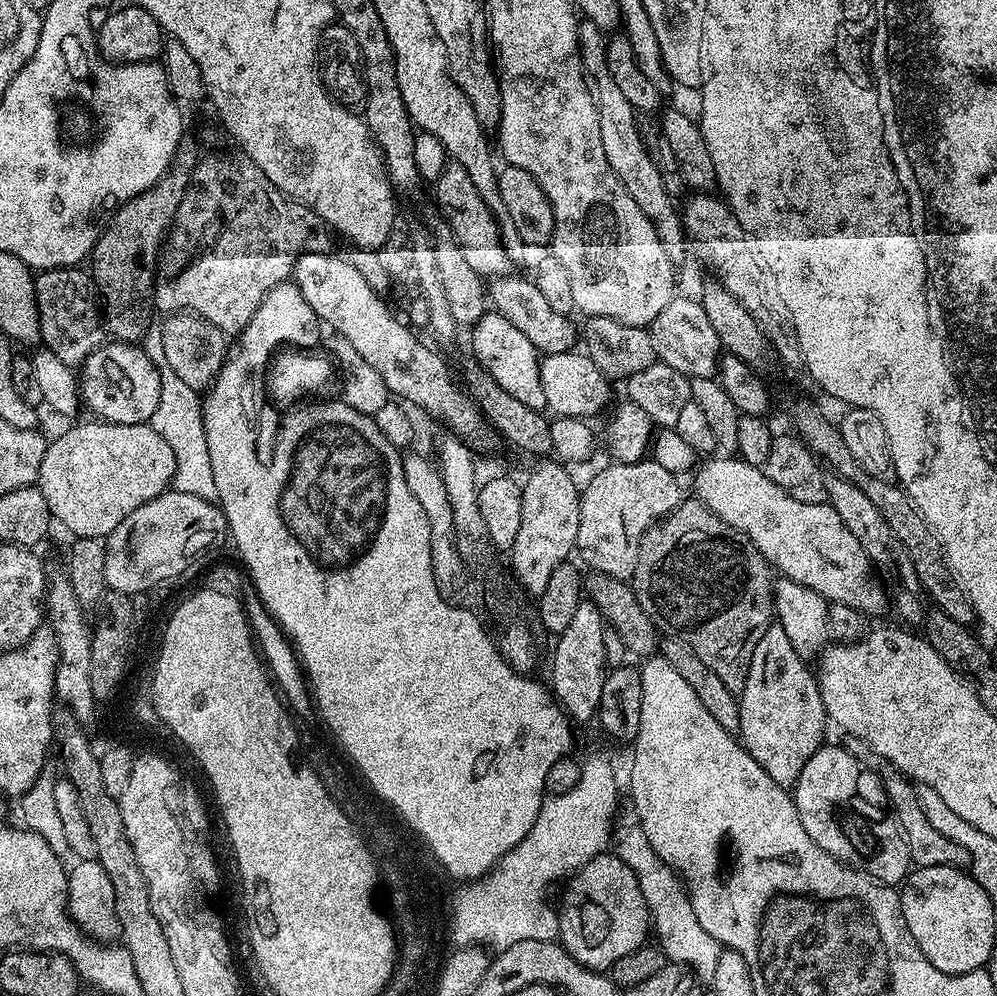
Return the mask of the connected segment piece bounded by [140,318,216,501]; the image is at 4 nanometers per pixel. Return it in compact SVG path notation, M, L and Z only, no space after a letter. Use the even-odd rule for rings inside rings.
M154 318L140 341L144 352L160 372L158 406L155 407L149 423L156 433L162 434L174 450L176 470L172 484L175 491L182 494L194 494L203 500L215 501L214 470L211 467L209 443L205 434L203 403L199 391L186 385L186 382L183 382L182 378L179 378L170 364L166 362L163 329L163 321Z

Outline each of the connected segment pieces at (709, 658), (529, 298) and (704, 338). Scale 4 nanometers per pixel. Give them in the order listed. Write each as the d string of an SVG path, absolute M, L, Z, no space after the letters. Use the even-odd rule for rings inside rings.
M695 498L685 499L673 512L656 521L640 539L638 566L630 581L642 610L656 623L657 629L664 628L669 637L681 640L728 689L739 694L744 688L746 674L750 670L750 658L754 646L758 646L762 634L774 622L772 585L774 572L763 554L746 538L744 532L734 530L718 514Z
M509 274L506 276L494 276L487 281L486 295L491 307L502 314L502 318L514 322L526 338L541 354L562 354L563 352L573 351L578 344L578 328L571 323L569 317L558 314L550 310L550 305L538 290L538 286L531 279L524 276Z
M684 294L677 295L670 306L666 306L666 310L652 320L650 331L659 363L674 366L674 370L689 378L712 378L717 375L722 345L699 299L687 300Z

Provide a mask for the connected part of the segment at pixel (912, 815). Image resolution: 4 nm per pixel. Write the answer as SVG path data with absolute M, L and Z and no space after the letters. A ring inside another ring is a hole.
M845 735L843 739L843 748L867 771L869 768L870 771L876 772L877 778L884 783L884 792L888 795L888 800L892 803L893 810L896 811L894 823L899 828L900 833L903 834L904 841L908 847L909 861L916 868L950 866L951 868L971 869L972 859L966 850L966 846L962 846L958 842L950 842L950 838L938 834L938 830L934 830L934 826L930 826L930 822L926 819L926 814L922 814L922 806L918 806L918 796L913 781L909 780L904 773L898 771L886 758L878 755L866 742L849 735Z

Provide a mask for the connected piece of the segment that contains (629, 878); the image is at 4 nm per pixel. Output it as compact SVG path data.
M617 855L596 856L590 862L586 862L578 871L572 873L563 888L564 897L561 898L560 904L558 903L558 940L578 963L583 964L585 968L608 970L618 962L618 958L626 958L626 954L634 954L634 950L645 947L647 940L644 939L650 936L646 898L642 898L642 890L639 888L634 870L623 864Z

